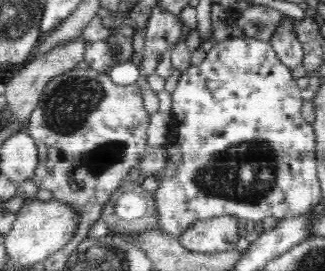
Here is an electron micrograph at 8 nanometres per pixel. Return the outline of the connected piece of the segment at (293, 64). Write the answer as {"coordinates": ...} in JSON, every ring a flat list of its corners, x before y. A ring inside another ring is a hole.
{"coordinates":[[284,16,282,24,272,34,270,40,278,59,292,71,303,65,303,48,301,42,293,33,293,22,294,19]]}

